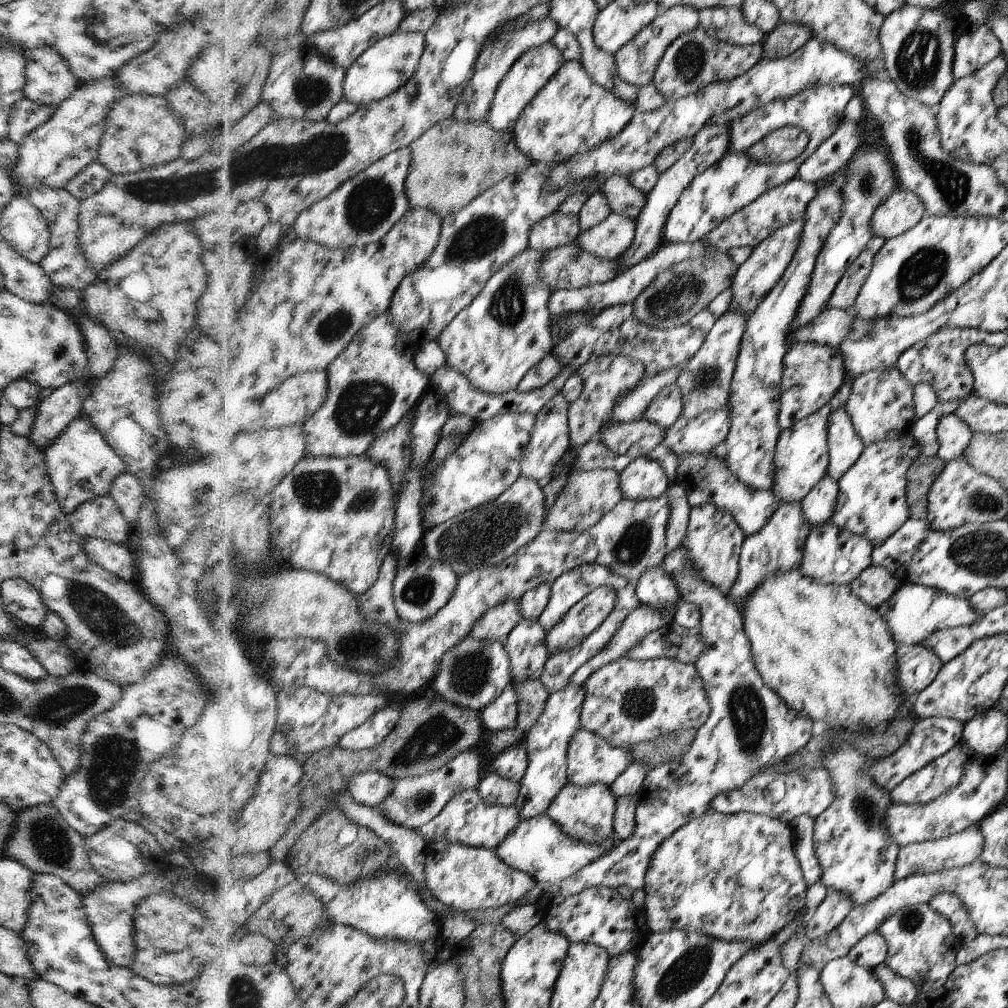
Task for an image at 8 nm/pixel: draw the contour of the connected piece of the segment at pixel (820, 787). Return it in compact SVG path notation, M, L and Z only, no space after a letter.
M826 768L799 772L768 772L762 771L752 776L746 784L740 788L734 788L730 792L720 792L712 798L710 811L722 814L736 814L737 812L749 812L754 814L767 814L784 821L790 826L790 821L797 816L807 814L810 818L818 818L832 802L834 792L830 784L830 772Z

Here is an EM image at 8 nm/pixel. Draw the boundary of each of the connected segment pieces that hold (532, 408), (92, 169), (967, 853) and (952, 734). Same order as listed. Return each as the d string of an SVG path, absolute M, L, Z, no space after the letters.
M563 366L560 374L554 380L550 380L550 384L542 386L542 388L536 388L532 392L520 394L520 398L518 398L518 410L525 412L520 414L526 414L528 412L528 414L537 415L544 407L544 404L548 403L548 400L558 395L558 392L561 392L562 387L566 384L566 380L572 374L573 372L568 366Z
M96 160L82 172L78 172L78 176L72 178L65 189L79 201L88 200L98 194L113 177L110 170Z
M972 824L966 830L944 838L907 844L899 851L896 881L906 879L910 875L936 873L967 866L979 859L983 850L984 836L979 824Z
M929 718L916 720L910 734L904 744L902 744L890 756L877 759L868 768L868 776L872 776L874 784L884 790L892 792L902 780L938 758L941 754L948 752L953 746L962 742L963 726L965 723L949 718Z

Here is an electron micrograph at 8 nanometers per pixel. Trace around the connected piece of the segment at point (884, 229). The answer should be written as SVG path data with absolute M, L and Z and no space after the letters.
M896 190L879 208L871 219L874 236L885 240L895 238L911 230L924 217L924 203L919 196Z

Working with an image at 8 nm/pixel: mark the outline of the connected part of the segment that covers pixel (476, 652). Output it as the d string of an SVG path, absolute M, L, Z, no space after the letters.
M468 635L464 644L452 648L444 662L440 664L440 672L432 684L437 696L442 696L452 704L481 712L490 702L494 702L504 692L506 685L512 681L510 659L502 642L474 640Z

